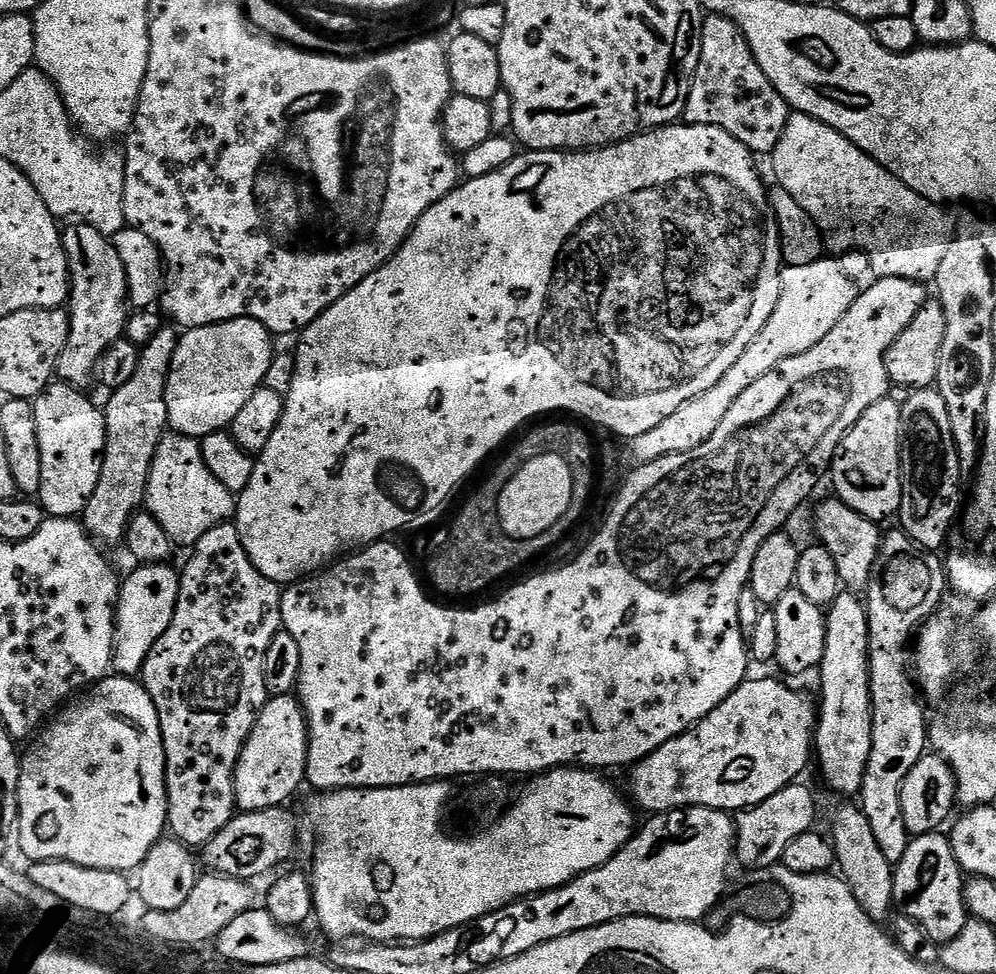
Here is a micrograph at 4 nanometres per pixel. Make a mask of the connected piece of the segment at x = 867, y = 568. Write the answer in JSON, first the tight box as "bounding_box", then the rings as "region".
{"bounding_box":[816,498,882,594],"region":[[[839,498],[831,499],[822,501],[816,508],[816,532],[820,535],[819,543],[830,554],[830,558],[834,558],[841,585],[853,593],[860,594],[867,589],[874,562],[878,558],[882,539],[881,525],[858,514]]]}

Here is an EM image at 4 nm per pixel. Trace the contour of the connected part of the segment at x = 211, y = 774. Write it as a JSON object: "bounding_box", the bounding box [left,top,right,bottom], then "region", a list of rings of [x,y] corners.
{"bounding_box":[142,522,281,850],"region":[[[229,522],[214,526],[214,530],[206,530],[198,542],[191,545],[192,557],[185,562],[184,568],[180,572],[180,589],[178,590],[178,606],[174,610],[174,618],[170,626],[166,629],[166,634],[154,642],[154,650],[144,663],[142,673],[142,683],[144,689],[150,694],[154,706],[158,710],[158,722],[162,730],[162,742],[164,743],[164,781],[168,791],[168,823],[171,835],[179,840],[181,844],[192,850],[203,849],[214,834],[218,834],[237,815],[236,795],[234,794],[234,774],[236,773],[236,763],[242,754],[242,746],[246,746],[246,738],[254,730],[254,726],[260,717],[260,711],[266,706],[269,694],[266,690],[266,678],[262,678],[262,662],[264,661],[264,651],[266,646],[275,638],[276,633],[281,631],[280,623],[280,593],[281,585],[274,583],[270,578],[266,578],[252,565],[246,550],[240,541],[240,535],[235,523]]]}

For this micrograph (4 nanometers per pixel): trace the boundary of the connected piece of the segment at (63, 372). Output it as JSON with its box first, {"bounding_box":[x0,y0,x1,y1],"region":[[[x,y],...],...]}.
{"bounding_box":[56,222,130,386],"region":[[[83,222],[69,223],[62,232],[64,253],[68,256],[68,278],[70,281],[70,334],[66,346],[62,350],[56,370],[61,381],[73,386],[84,386],[88,379],[97,375],[100,360],[104,352],[114,342],[125,335],[130,305],[128,303],[128,287],[126,286],[126,270],[122,270],[122,258],[118,258],[118,250],[109,237],[103,236],[92,225]]]}

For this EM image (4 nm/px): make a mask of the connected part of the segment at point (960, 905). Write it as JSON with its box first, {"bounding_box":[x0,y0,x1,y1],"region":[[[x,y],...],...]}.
{"bounding_box":[894,831,970,946],"region":[[[943,831],[931,832],[925,836],[913,836],[909,839],[906,854],[894,868],[894,901],[902,907],[903,915],[909,916],[915,924],[922,926],[928,939],[937,946],[950,943],[958,934],[962,934],[963,927],[969,922],[970,913],[964,903],[965,873],[956,861],[952,849],[952,841]]]}

